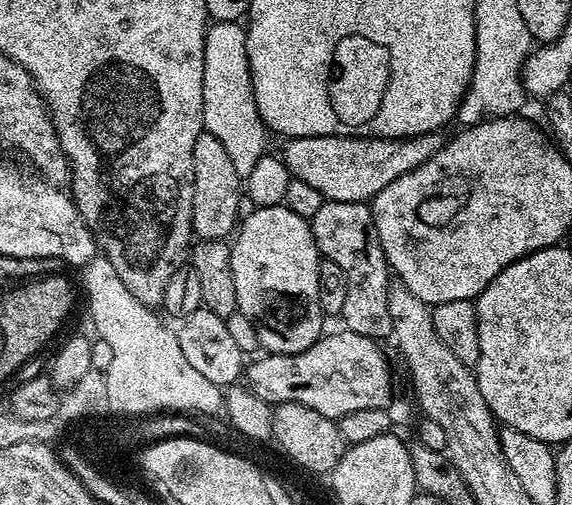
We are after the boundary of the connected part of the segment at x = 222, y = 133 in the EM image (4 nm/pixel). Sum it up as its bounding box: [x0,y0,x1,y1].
[203,22,269,177]

